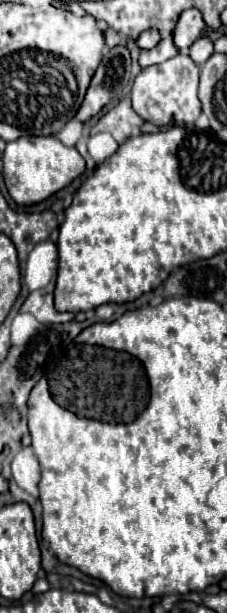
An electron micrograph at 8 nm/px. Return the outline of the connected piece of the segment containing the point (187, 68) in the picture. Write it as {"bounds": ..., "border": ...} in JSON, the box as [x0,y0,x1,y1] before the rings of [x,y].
{"bounds":[132,54,200,126],"border":[[[178,54],[162,64],[144,68],[132,84],[134,112],[156,126],[192,126],[200,116],[198,100],[198,74],[200,68],[186,54]]]}

